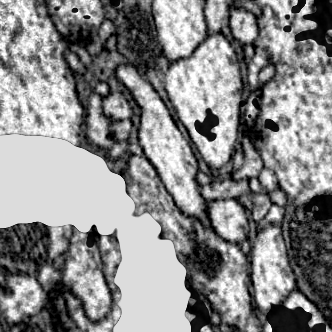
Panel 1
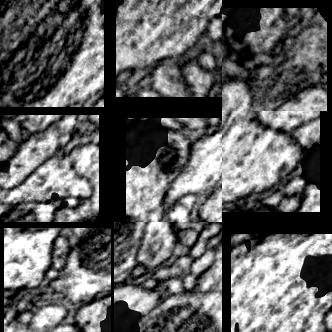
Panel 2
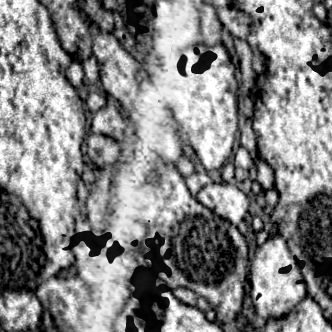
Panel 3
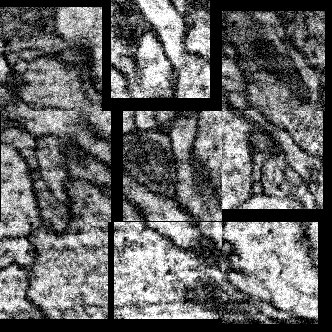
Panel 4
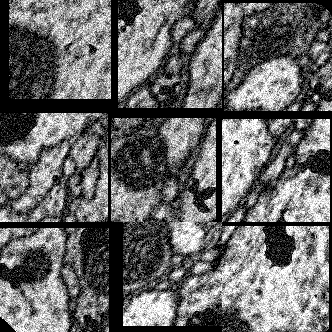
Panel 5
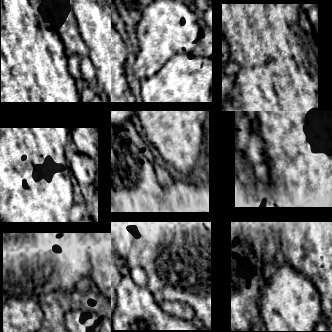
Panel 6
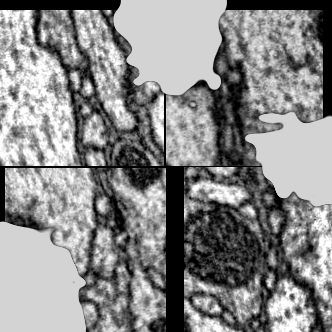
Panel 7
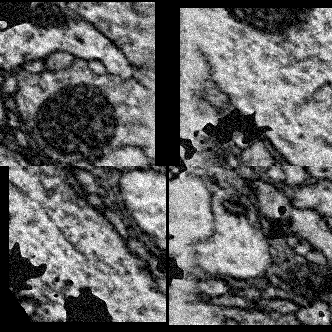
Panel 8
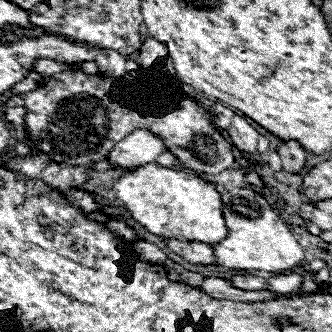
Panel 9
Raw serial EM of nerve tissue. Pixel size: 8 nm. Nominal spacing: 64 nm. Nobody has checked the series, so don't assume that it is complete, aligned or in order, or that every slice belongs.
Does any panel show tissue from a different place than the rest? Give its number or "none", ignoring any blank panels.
4

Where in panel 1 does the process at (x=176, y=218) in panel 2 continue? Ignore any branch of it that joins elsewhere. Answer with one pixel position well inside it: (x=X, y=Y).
(x=224, y=189)

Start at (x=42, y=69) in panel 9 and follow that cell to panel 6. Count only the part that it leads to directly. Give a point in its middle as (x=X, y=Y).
(x=178, y=309)

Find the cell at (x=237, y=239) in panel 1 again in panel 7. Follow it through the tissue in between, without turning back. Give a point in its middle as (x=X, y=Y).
(x=207, y=190)

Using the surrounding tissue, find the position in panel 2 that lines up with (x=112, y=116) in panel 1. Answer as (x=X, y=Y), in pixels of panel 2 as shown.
(x=193, y=84)

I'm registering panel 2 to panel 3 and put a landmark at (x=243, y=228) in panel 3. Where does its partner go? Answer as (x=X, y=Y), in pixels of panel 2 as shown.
(x=142, y=267)

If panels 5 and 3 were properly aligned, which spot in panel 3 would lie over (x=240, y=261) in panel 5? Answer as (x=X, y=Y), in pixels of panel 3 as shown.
(x=287, y=161)

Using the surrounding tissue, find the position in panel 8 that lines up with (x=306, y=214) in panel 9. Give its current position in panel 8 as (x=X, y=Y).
(x=293, y=222)

